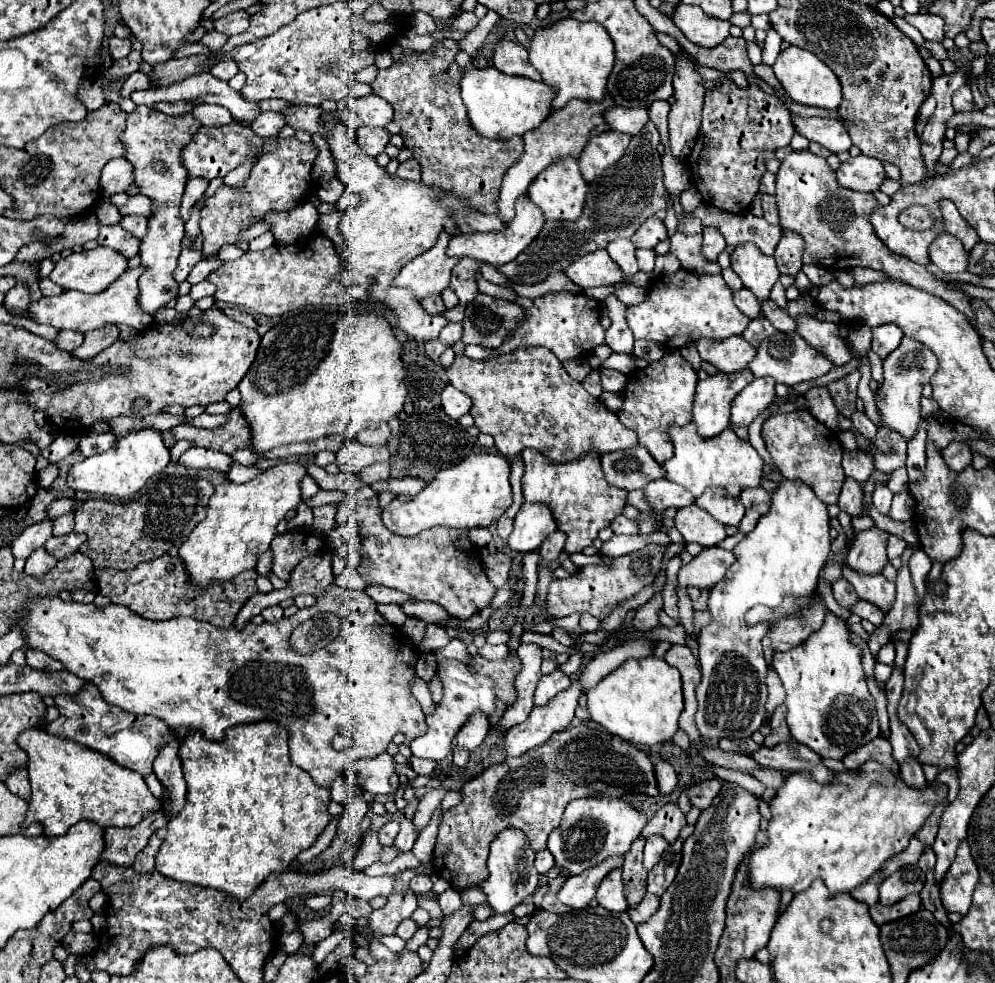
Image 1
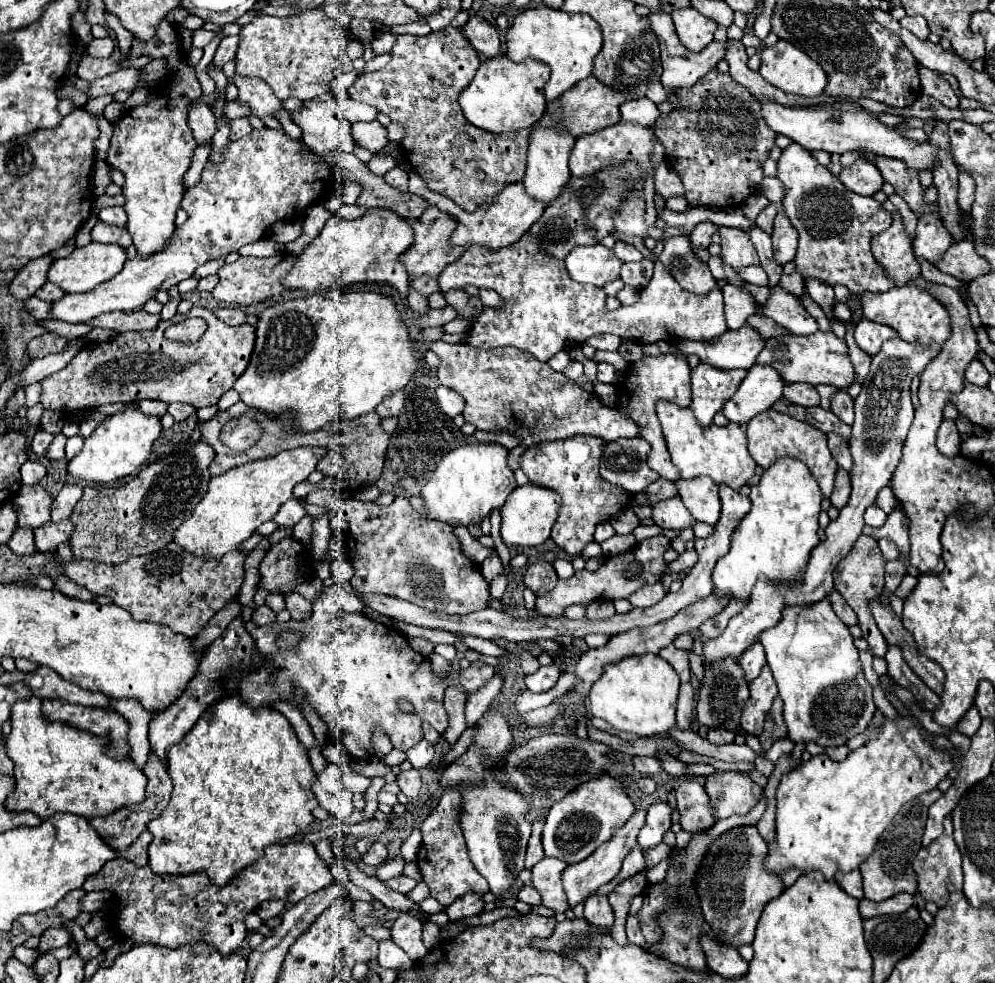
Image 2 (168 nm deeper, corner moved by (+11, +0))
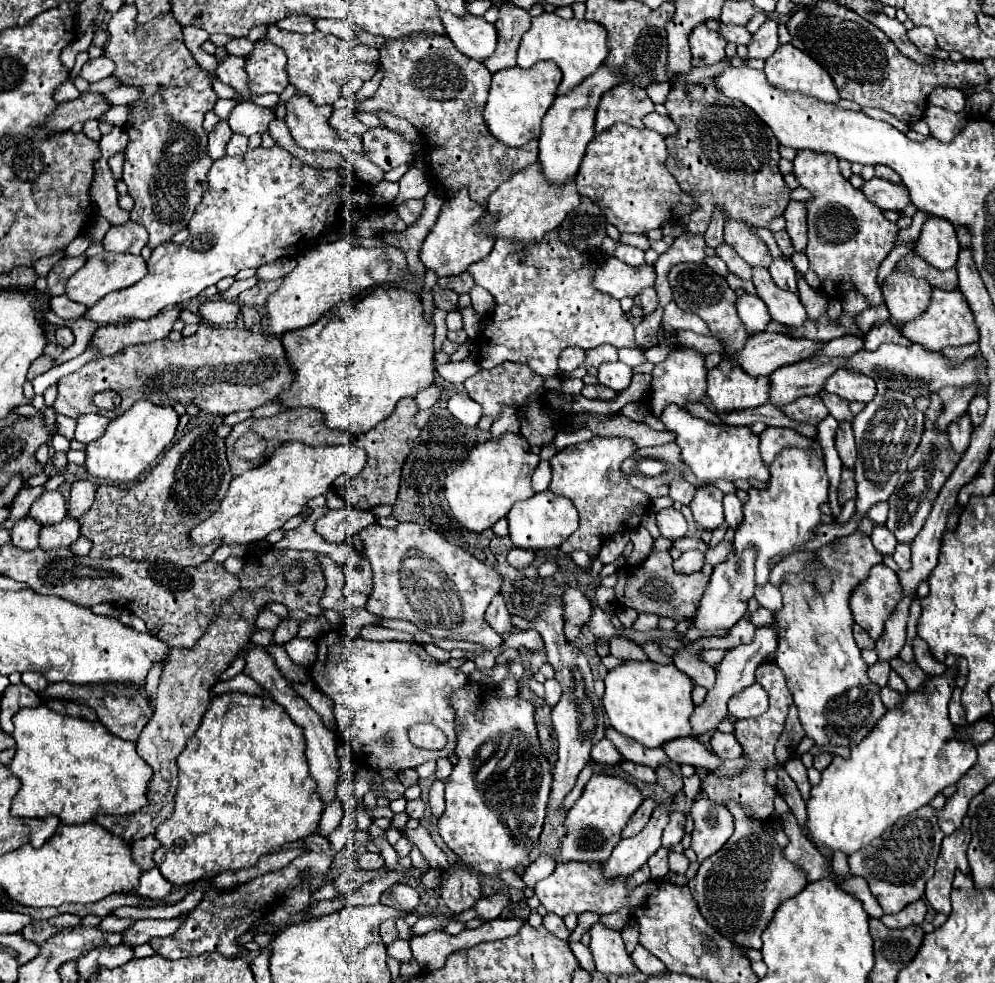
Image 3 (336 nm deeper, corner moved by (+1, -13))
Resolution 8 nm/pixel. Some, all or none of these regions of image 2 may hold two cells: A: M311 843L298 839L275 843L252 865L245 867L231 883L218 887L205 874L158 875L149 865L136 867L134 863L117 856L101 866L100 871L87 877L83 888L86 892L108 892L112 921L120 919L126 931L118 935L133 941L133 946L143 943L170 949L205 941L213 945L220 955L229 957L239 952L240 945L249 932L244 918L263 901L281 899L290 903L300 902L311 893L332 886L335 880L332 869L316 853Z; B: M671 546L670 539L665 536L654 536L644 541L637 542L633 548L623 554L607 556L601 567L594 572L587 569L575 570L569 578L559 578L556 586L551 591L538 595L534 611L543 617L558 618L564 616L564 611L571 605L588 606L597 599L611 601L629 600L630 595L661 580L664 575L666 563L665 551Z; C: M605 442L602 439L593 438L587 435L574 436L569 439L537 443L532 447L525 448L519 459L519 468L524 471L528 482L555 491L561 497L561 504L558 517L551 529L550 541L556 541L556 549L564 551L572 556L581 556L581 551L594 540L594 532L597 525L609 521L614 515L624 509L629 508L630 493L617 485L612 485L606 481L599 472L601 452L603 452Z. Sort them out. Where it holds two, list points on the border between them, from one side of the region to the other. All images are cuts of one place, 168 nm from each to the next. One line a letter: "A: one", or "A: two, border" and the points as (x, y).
A: one
B: one
C: one

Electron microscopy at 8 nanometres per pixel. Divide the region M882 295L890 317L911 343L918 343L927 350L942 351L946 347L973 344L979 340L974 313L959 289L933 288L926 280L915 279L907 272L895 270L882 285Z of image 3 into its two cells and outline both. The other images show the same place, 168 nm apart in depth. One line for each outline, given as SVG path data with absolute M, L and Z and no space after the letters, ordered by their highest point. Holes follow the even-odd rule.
M895 270L882 285L882 295L890 317L896 325L906 325L924 314L932 299L933 287L926 280L915 279L907 272Z
M933 288L932 299L926 312L912 322L899 326L899 329L906 338L910 339L911 343L918 343L932 351L942 351L946 347L965 346L979 340L974 313L959 289L949 291Z

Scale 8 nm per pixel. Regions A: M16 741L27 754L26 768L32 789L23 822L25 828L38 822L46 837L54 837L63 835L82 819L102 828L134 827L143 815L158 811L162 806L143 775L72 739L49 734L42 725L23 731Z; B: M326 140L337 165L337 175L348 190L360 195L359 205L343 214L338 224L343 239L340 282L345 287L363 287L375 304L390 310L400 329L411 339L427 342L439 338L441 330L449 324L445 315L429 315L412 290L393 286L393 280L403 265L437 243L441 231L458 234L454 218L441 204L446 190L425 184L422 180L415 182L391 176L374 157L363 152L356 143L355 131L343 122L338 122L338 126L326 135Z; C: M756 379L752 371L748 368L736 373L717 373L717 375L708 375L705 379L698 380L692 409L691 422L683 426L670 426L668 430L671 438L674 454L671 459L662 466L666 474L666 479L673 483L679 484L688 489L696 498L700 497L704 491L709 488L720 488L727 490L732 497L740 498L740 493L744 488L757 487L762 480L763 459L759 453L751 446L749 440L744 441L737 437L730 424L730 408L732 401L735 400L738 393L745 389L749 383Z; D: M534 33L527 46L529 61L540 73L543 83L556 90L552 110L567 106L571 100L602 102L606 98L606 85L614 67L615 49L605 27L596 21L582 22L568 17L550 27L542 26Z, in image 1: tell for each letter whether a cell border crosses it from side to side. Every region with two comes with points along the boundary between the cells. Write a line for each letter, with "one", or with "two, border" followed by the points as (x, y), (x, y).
A: one
B: one
C: two, border (692, 419), (695, 423), (695, 430), (704, 437), (714, 436), (727, 426), (730, 427)
D: one

